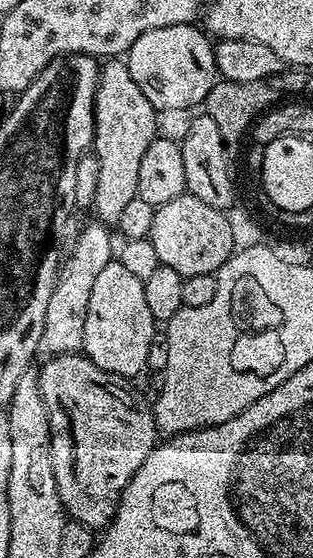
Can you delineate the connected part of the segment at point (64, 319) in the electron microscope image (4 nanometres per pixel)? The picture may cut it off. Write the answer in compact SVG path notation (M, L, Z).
M99 220L92 222L80 233L72 254L63 258L60 271L56 274L56 286L50 291L50 304L46 307L46 327L42 327L40 340L43 352L48 355L58 353L80 353L86 335L86 311L90 311L90 291L98 279L102 267L114 260L114 245L109 226Z

